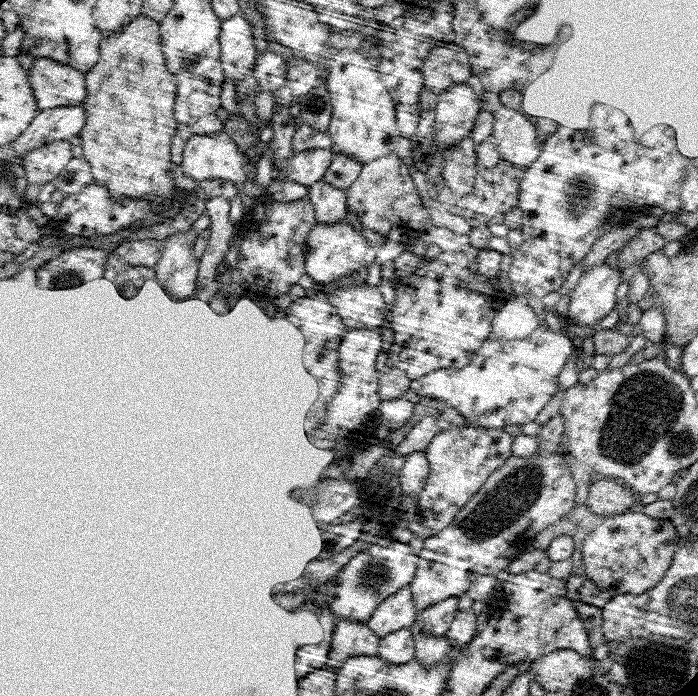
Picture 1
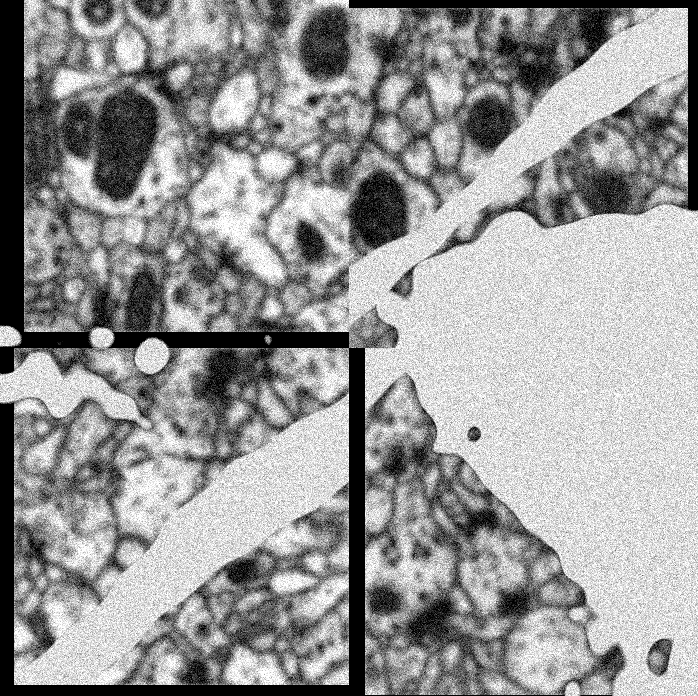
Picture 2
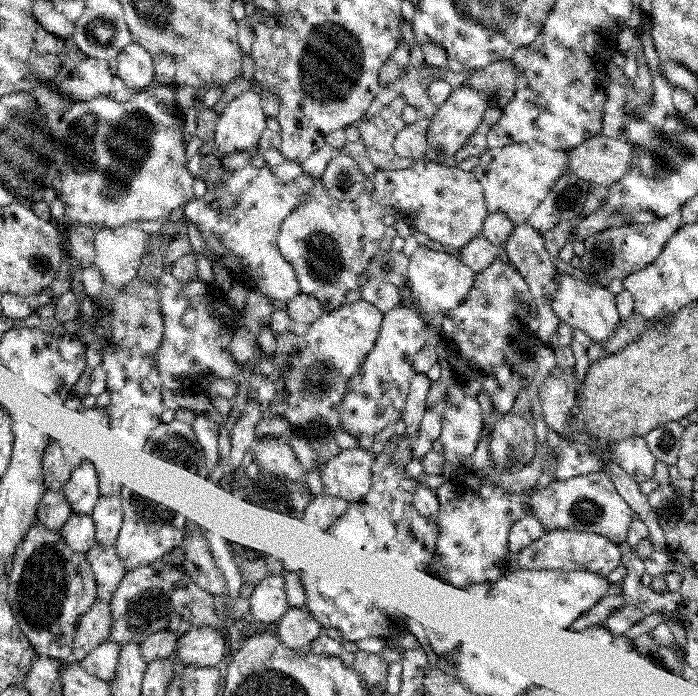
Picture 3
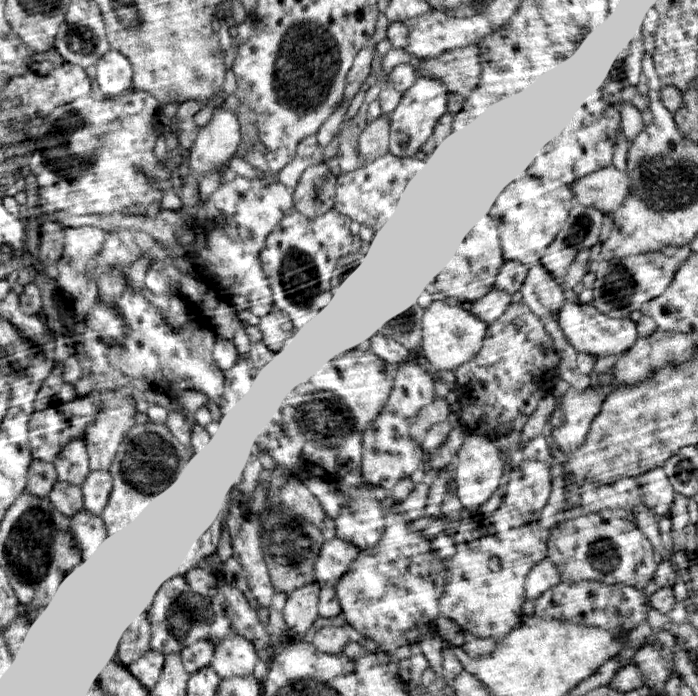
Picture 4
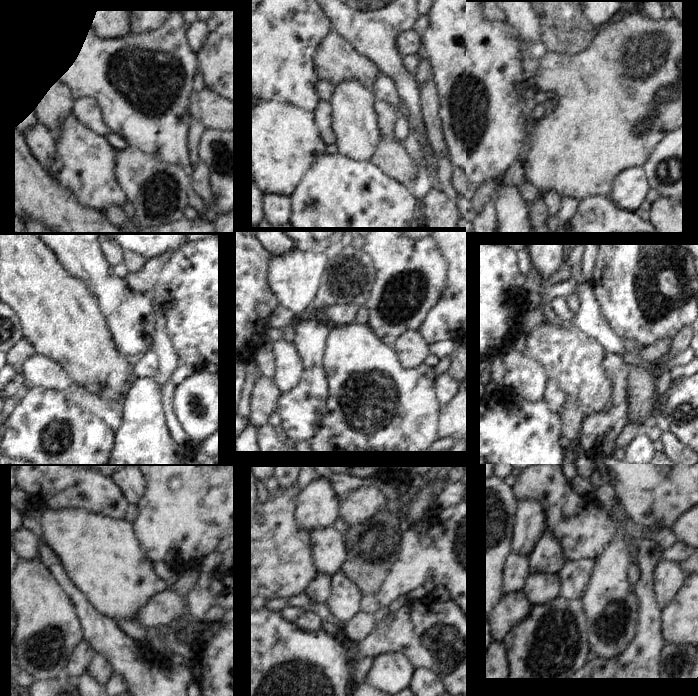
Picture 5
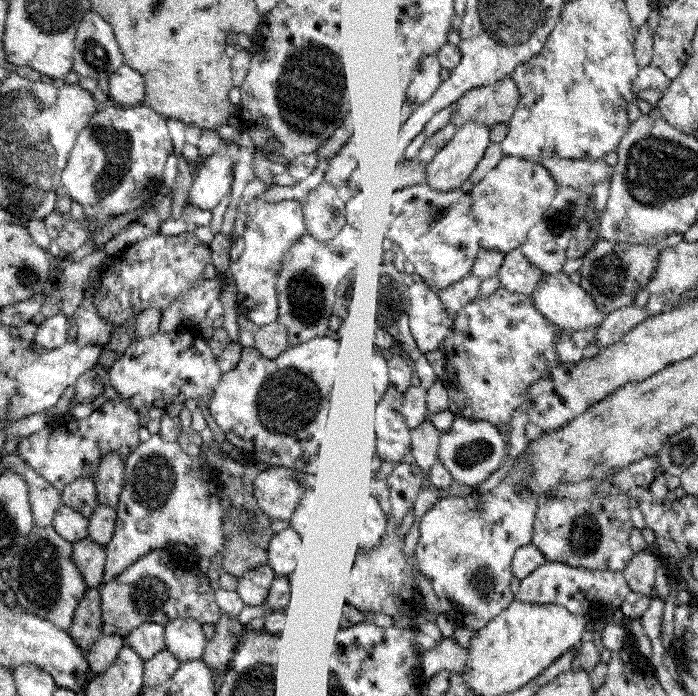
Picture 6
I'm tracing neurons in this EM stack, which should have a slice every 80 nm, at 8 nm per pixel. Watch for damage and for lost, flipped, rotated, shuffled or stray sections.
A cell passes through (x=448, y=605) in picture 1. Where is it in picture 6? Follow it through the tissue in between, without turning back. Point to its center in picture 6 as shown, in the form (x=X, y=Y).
(x=79, y=494)

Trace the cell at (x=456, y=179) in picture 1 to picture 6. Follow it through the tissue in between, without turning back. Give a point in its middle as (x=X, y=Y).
(x=404, y=174)

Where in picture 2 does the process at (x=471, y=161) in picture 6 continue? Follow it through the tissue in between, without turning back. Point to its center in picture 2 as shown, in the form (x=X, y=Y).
(x=94, y=422)

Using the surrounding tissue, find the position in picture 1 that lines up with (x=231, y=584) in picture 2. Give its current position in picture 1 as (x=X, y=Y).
(x=310, y=115)

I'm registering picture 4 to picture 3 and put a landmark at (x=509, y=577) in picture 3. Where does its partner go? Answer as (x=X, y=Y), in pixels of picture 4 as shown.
(x=526, y=623)

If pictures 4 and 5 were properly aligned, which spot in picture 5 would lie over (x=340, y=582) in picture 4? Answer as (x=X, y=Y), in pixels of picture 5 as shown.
(x=318, y=560)

